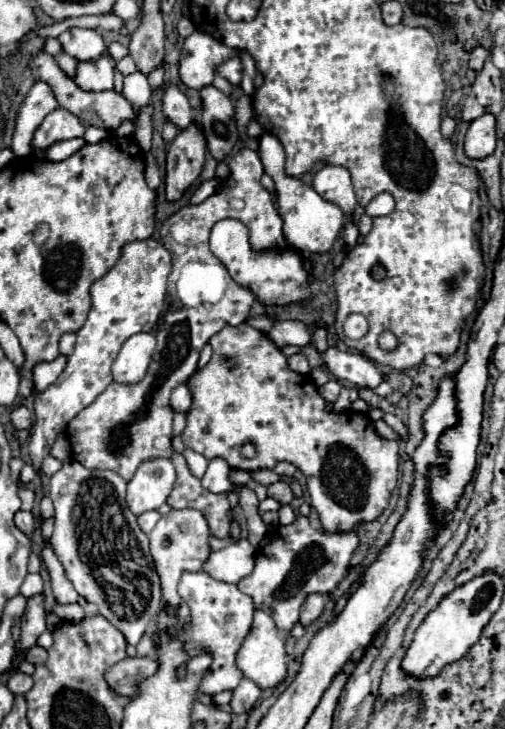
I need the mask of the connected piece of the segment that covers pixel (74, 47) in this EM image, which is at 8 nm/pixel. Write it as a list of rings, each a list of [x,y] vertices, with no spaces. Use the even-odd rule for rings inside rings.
[[[72,27],[72,29],[64,31],[58,37],[58,41],[62,43],[66,53],[70,53],[72,57],[76,57],[80,61],[92,61],[92,59],[104,55],[104,51],[106,51],[104,39],[96,29]]]

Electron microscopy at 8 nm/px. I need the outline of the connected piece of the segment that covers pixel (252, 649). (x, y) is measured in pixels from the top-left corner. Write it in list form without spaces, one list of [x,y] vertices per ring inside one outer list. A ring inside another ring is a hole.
[[[258,609],[254,613],[254,623],[252,629],[248,633],[248,637],[244,639],[238,655],[236,655],[236,667],[244,673],[246,679],[254,679],[254,683],[258,683],[258,687],[262,689],[274,689],[276,685],[280,685],[286,677],[286,663],[288,663],[288,655],[284,649],[284,639],[278,633],[272,617]]]

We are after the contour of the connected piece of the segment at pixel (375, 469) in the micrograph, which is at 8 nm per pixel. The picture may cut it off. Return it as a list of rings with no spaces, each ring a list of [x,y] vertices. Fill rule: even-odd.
[[[240,323],[236,327],[226,325],[212,337],[212,347],[214,355],[210,363],[188,379],[192,407],[186,415],[186,431],[182,431],[182,439],[186,437],[184,445],[206,459],[222,457],[232,469],[272,469],[276,461],[296,465],[306,477],[310,505],[318,511],[322,527],[328,533],[352,531],[360,523],[374,521],[386,509],[390,493],[398,481],[398,441],[378,437],[372,421],[366,419],[366,413],[362,415],[352,409],[344,413],[326,411],[326,401],[320,397],[310,375],[292,371],[282,351],[262,331],[248,323]],[[244,441],[252,441],[256,445],[258,455],[254,459],[244,459],[240,455]]]

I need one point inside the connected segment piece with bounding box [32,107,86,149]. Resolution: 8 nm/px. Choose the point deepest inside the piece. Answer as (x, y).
(59, 125)

